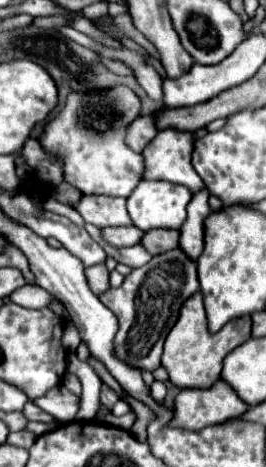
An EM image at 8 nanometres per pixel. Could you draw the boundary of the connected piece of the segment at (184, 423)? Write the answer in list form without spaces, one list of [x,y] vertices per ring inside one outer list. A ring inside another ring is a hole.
[[[217,380],[211,388],[191,388],[181,390],[175,398],[175,418],[171,424],[175,428],[199,430],[229,418],[237,418],[247,412],[247,404],[231,392],[231,386]]]

